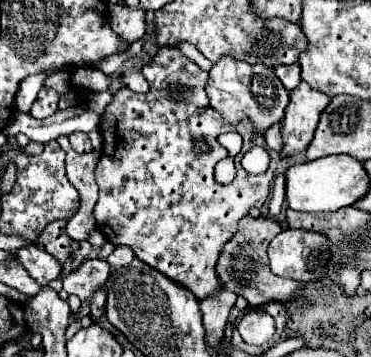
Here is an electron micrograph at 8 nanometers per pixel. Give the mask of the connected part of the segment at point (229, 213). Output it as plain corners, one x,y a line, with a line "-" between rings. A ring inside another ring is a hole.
159,48
159,52
141,68
143,76
149,82
147,94
133,94
131,90
117,90
113,94
111,104
101,114
99,132
103,136
103,154
95,168
95,178
99,184
99,200
95,204
95,220
97,228
105,234
109,242
115,246
129,246
133,248
135,256
145,260
151,268
163,272
165,276
173,278
175,282
189,288
199,300
209,296
219,288
219,278
215,272
215,264
219,258
219,252
223,244
237,232
237,222
249,212
249,208
261,208
269,196
271,182
277,170
277,164
281,160
281,154
271,150
271,164
265,174
253,176
243,170
241,158
243,154
253,146
263,146
269,150
265,138
261,132
253,128
251,120
241,120
241,124
229,124
221,114
213,108
209,108
205,114
197,114
195,108
209,106
209,96
205,92
205,80
207,72
201,70
195,62
185,58
177,48
-
171,82
189,84
193,92
185,98
191,106
183,106
177,114
177,102
165,100
165,86
-
223,132
239,132
243,136
243,148
235,156
235,168
237,176
231,184
223,186
215,180
215,164
223,158
227,158
227,150
215,140
-
205,142
207,150
197,152
195,144

